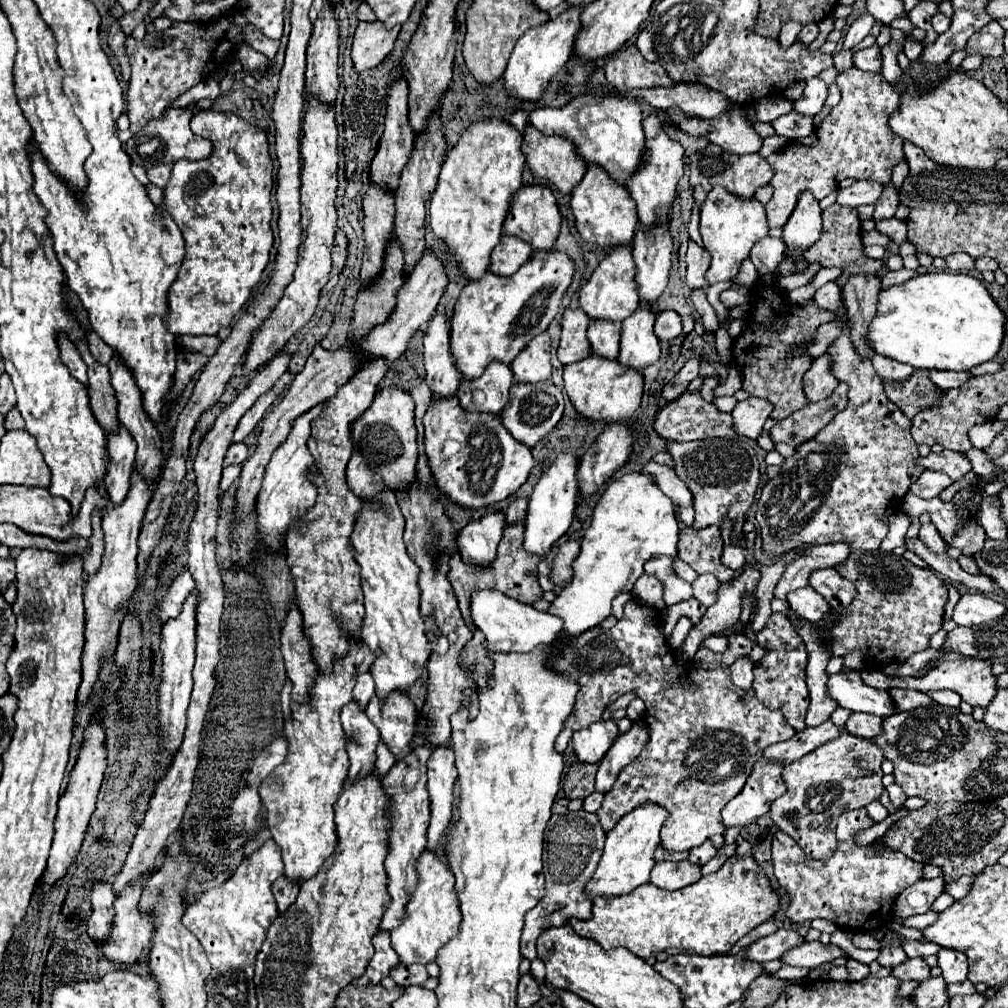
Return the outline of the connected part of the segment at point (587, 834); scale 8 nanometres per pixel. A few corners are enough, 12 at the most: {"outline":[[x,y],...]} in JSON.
{"outline":[[587,811],[545,829],[545,897],[525,915],[521,957],[545,927],[591,919],[583,885],[605,831]]}

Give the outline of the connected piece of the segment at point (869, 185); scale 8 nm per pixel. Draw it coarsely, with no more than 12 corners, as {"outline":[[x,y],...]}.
{"outline":[[861,179],[839,189],[845,207],[873,205],[883,185]]}

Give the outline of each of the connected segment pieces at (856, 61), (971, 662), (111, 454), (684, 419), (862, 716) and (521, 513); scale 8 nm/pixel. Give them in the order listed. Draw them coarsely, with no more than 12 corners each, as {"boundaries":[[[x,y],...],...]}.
{"boundaries":[[[879,45],[853,55],[853,65],[861,71],[879,73],[883,59]],[[983,659],[941,661],[925,677],[861,669],[875,689],[951,689],[987,707],[995,675]],[[119,423],[107,433],[107,475],[113,505],[131,485],[135,439]],[[697,393],[665,405],[653,423],[667,441],[735,439],[731,413]],[[851,713],[845,733],[871,739],[883,719],[869,713]],[[517,497],[509,503],[507,523],[525,519],[527,497]]]}

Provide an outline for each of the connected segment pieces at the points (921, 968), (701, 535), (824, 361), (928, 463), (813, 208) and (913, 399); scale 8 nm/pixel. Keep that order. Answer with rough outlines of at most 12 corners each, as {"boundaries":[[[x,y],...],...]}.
{"boundaries":[[[907,959],[891,975],[923,983],[931,977],[923,959]],[[717,525],[685,527],[677,557],[697,573],[721,583],[735,571],[721,563],[723,539]],[[821,355],[805,373],[803,391],[809,403],[827,399],[839,385],[829,357]],[[959,451],[919,455],[915,465],[943,471],[953,481],[971,471]],[[803,193],[783,227],[785,255],[797,273],[821,235],[821,207]],[[919,369],[885,393],[909,419],[943,391]]]}

